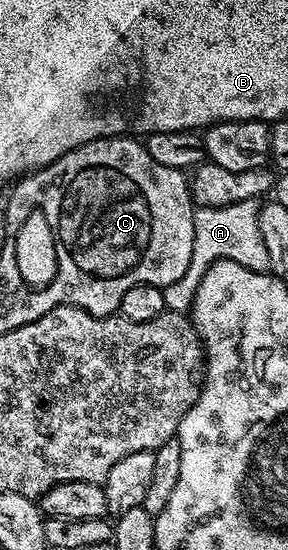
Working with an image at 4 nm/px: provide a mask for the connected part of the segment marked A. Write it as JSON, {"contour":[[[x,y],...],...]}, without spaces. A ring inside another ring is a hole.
{"contour":[[[237,204],[234,206],[202,206],[195,211],[194,252],[190,260],[190,268],[186,268],[180,282],[163,287],[164,305],[169,311],[187,311],[199,291],[200,281],[221,260],[261,272],[269,269],[268,253],[266,252],[266,244],[260,235],[259,221],[248,222],[244,210],[243,205]]]}

